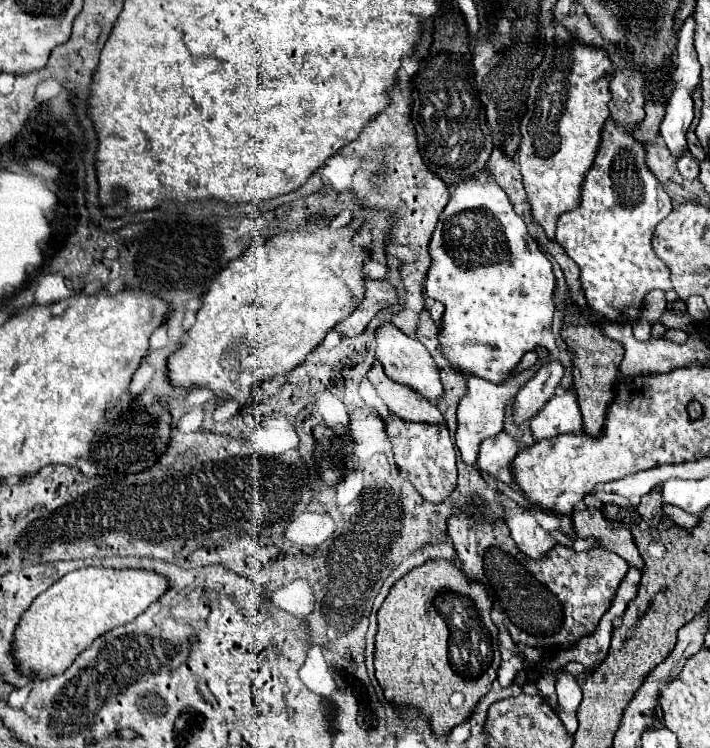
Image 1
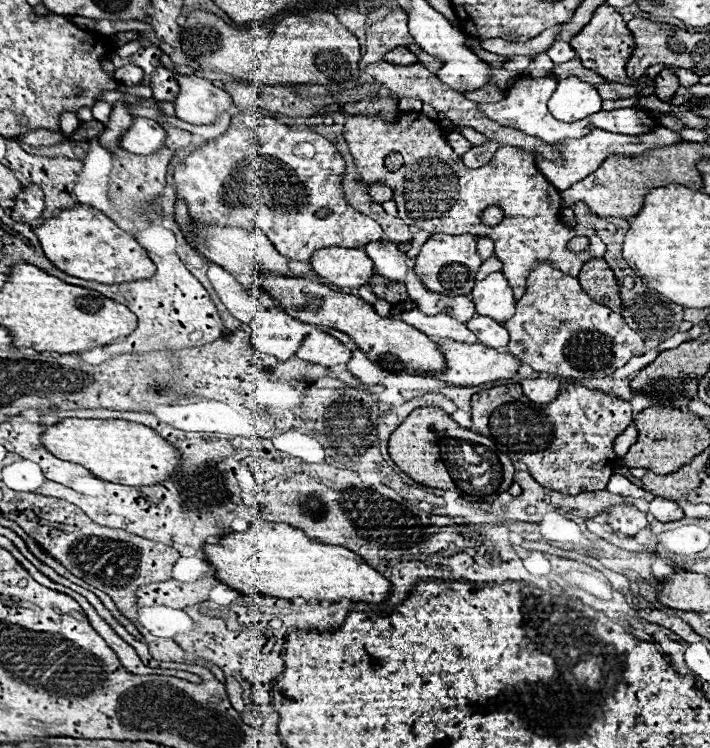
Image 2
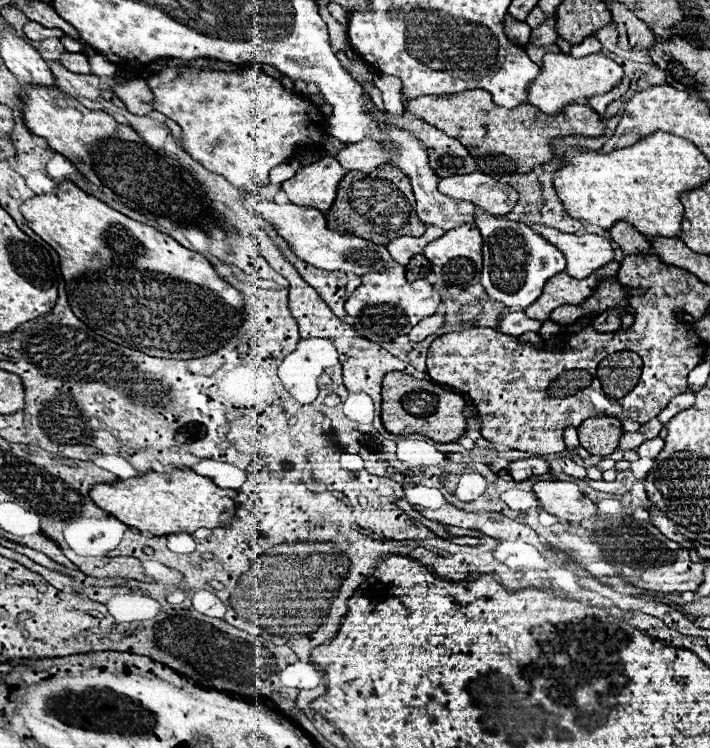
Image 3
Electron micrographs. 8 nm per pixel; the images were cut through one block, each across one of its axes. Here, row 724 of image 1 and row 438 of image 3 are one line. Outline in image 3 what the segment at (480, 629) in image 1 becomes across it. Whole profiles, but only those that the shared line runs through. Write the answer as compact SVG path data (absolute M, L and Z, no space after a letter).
M388 372L382 382L382 424L390 434L424 434L434 442L456 442L466 430L466 402L462 396L430 380L416 380L404 372Z

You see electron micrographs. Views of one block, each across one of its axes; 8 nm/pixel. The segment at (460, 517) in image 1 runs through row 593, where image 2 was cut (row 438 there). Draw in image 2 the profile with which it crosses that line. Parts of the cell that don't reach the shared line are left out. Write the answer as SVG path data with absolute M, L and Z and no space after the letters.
M520 384L498 386L490 390L482 390L472 396L472 432L492 438L502 452L510 454L514 460L522 460L528 466L528 472L540 482L544 488L562 492L562 494L580 494L580 492L594 492L604 490L610 476L612 476L612 462L616 454L612 444L616 436L620 436L632 424L632 408L626 400L616 396L590 390L584 386L566 384L560 388L558 398L552 404L534 408L530 400L522 394Z

